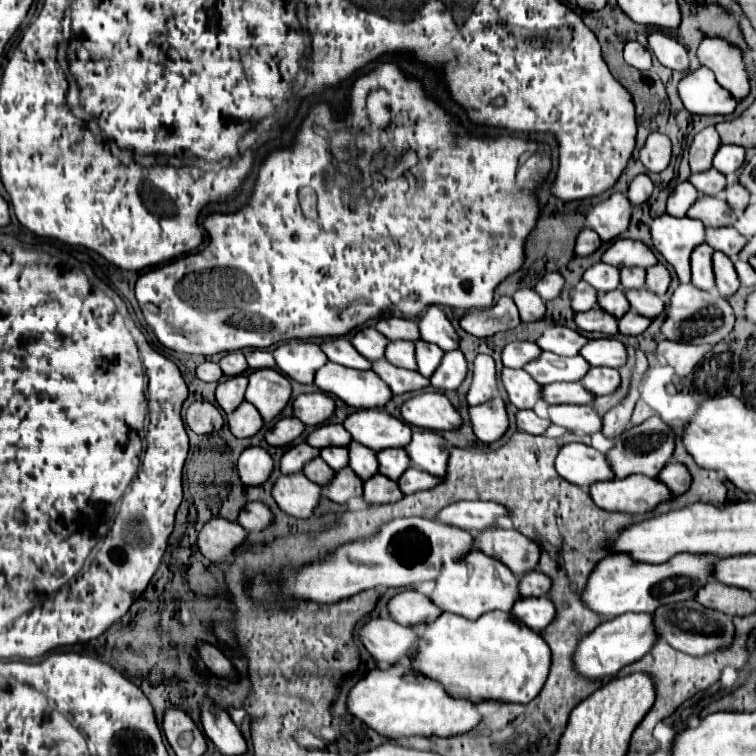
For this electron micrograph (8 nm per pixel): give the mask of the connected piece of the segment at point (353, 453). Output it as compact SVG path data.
M352 441L348 445L350 451L350 459L348 459L348 467L364 481L368 477L372 477L378 471L378 461L376 461L376 451Z

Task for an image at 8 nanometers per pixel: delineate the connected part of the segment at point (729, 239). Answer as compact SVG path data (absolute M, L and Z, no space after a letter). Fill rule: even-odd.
M708 227L706 229L706 243L716 251L726 253L730 259L736 259L740 249L746 245L746 237L742 237L734 227Z

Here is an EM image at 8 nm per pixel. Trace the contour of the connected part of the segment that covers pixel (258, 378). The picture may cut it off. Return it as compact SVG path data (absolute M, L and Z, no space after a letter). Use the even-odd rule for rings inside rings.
M258 369L248 375L246 401L250 401L264 421L272 421L290 401L290 381L276 369Z

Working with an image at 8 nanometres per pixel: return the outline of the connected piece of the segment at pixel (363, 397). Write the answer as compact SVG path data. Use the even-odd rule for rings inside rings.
M326 363L320 367L314 383L324 393L332 393L356 409L382 407L392 397L386 383L382 383L372 371L358 371L338 363Z

